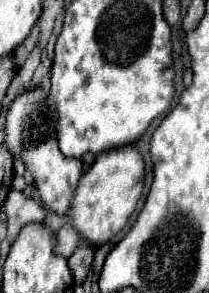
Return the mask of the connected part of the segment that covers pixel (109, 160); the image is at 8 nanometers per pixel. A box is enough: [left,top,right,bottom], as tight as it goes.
[70,145,144,247]

